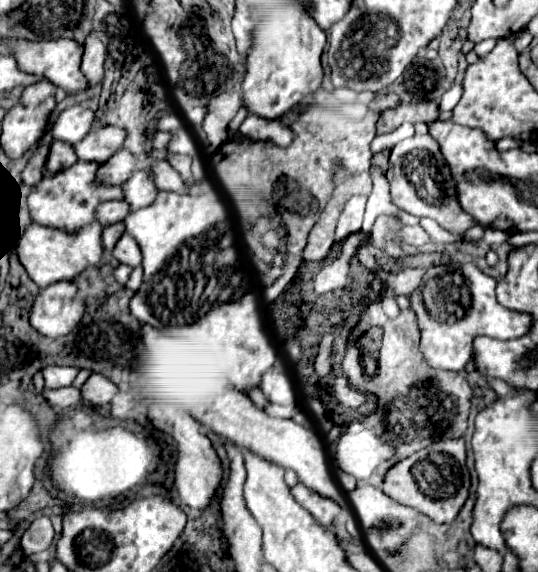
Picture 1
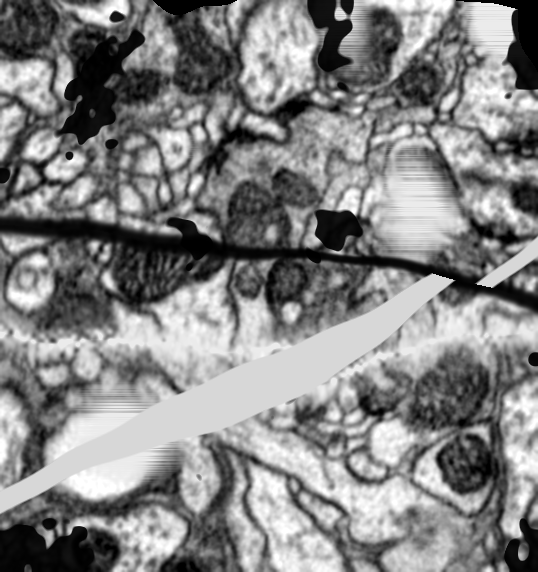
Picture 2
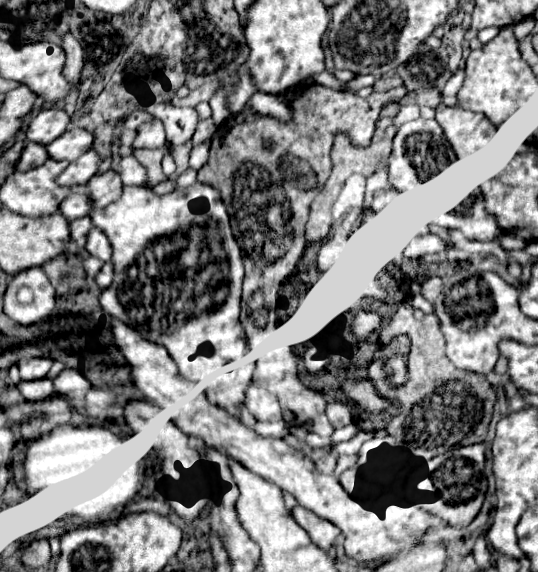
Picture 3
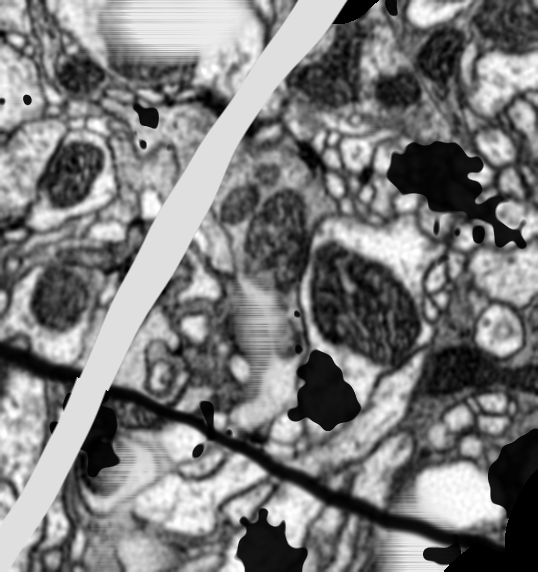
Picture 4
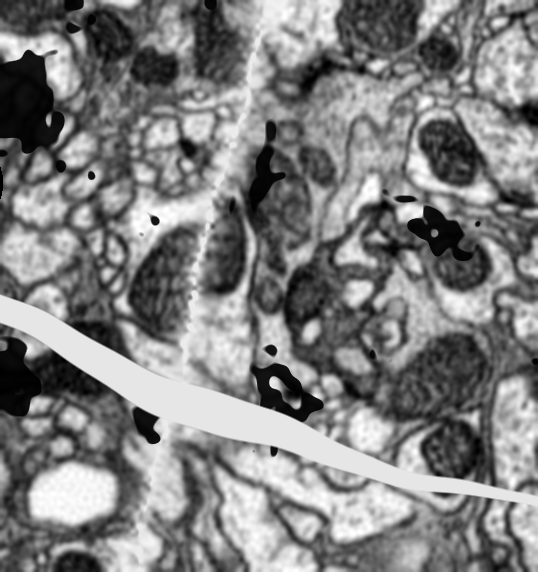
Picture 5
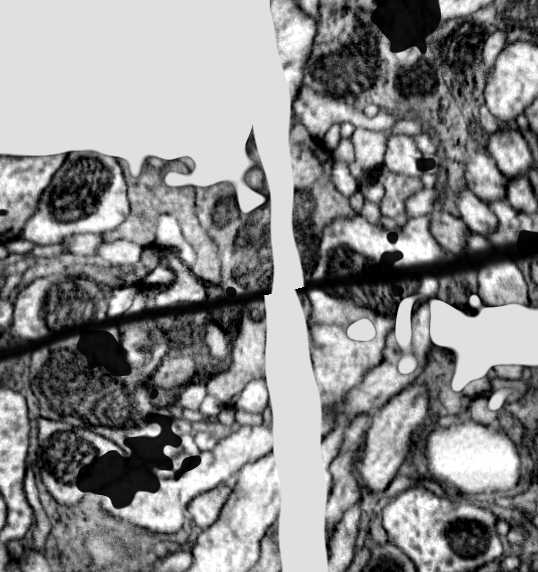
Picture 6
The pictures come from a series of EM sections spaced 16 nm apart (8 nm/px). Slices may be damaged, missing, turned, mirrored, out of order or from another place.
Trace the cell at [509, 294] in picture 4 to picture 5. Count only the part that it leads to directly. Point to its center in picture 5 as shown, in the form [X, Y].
[33, 258]

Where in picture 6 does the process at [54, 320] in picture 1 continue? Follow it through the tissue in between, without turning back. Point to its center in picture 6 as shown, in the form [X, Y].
[500, 282]

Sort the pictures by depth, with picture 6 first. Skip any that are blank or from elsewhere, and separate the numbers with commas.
6, 5, 4, 3, 2, 1

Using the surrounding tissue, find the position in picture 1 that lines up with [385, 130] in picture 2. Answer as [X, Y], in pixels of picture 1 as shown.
[387, 132]

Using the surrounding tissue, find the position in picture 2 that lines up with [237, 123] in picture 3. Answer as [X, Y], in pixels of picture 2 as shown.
[233, 146]

